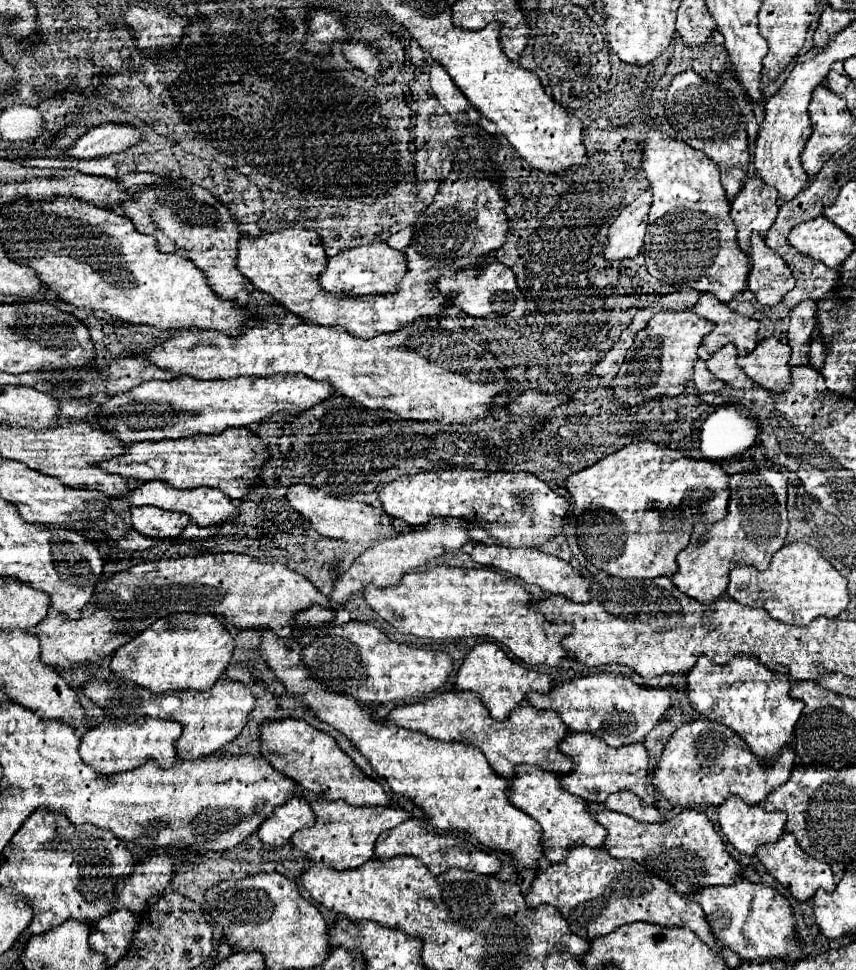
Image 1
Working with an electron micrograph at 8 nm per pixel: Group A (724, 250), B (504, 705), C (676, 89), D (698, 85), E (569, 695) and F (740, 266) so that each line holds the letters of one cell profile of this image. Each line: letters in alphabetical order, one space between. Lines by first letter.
A F
B
C D
E

